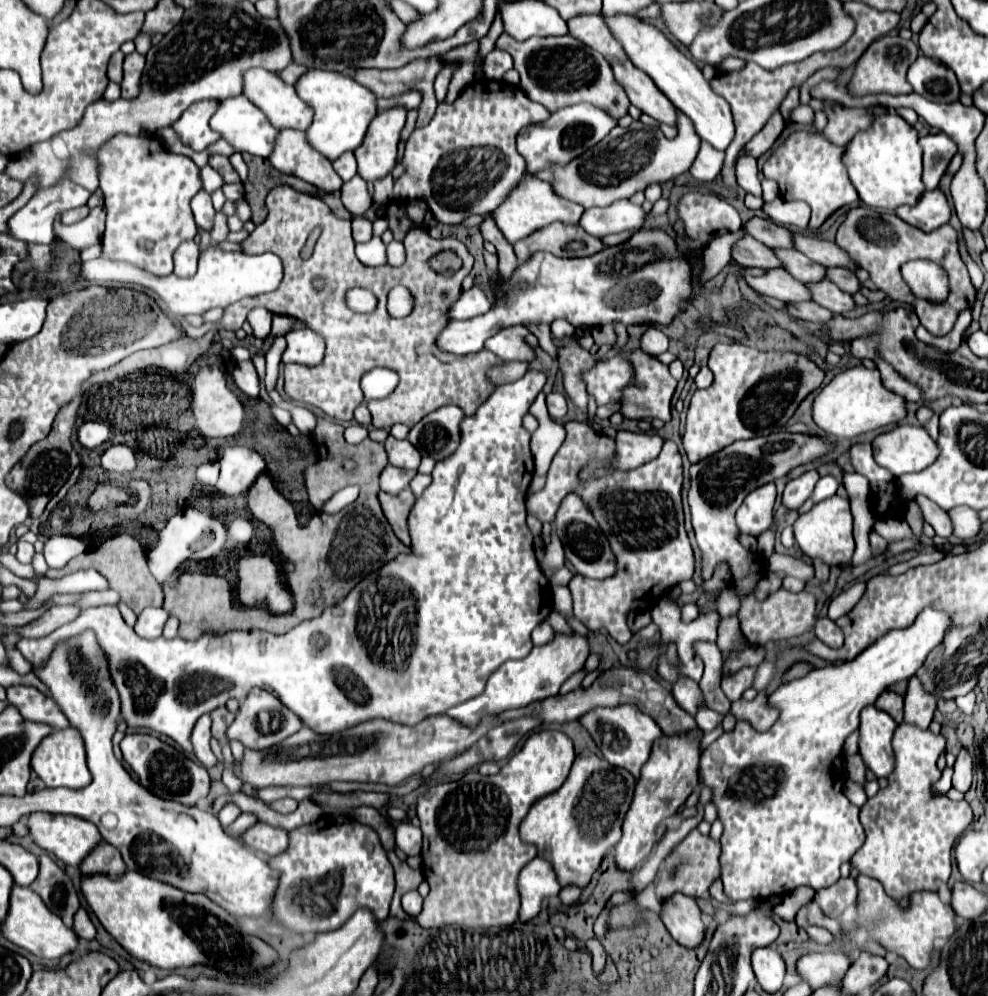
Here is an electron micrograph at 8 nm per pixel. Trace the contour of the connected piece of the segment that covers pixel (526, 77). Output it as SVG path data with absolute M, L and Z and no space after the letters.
M506 32L498 38L496 48L506 50L514 58L514 68L522 76L520 90L532 100L546 106L550 112L588 102L602 110L608 110L614 118L622 118L628 112L630 100L626 90L616 82L610 64L598 54L596 50L588 48L584 42L576 40L574 36L556 36L556 38L528 38L518 42L510 38Z

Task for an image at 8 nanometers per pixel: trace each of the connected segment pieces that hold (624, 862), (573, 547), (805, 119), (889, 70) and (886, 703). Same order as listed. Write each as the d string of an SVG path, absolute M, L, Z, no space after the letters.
M664 736L656 742L652 758L646 762L642 776L636 784L636 794L630 810L622 824L622 838L616 844L616 866L622 872L632 872L640 866L644 858L650 856L656 842L662 840L666 832L666 818L674 816L678 808L686 802L692 790L698 786L698 742L684 742L684 738Z
M568 494L556 514L554 520L556 532L562 540L566 558L572 562L572 566L576 568L576 572L584 578L594 578L594 580L606 580L612 578L616 574L616 556L612 554L610 542L604 538L602 528L598 526L598 522L594 520L588 504L582 500L582 496Z
M799 105L790 114L793 123L812 124L814 111L809 105Z
M886 34L884 38L872 42L868 50L860 56L856 72L850 80L850 92L862 96L862 94L878 94L878 92L888 92L888 94L910 94L912 86L906 80L906 72L912 66L912 62L918 58L920 50L912 40L902 40L896 34Z
M888 692L888 694L884 694L884 698L880 698L880 702L876 702L874 706L880 708L880 710L884 710L884 712L888 712L888 714L896 720L896 724L902 724L902 722L904 722L904 700L902 700L898 694Z

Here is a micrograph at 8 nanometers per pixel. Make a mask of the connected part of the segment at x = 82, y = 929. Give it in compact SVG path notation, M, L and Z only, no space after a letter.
M82 907L78 910L76 918L74 918L74 930L84 940L94 940L96 938L96 928L94 928L88 912Z

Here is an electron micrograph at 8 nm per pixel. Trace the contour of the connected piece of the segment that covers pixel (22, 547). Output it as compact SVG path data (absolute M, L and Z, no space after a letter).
M19 539L16 558L18 558L22 564L32 564L32 558L34 558L34 554L36 554L36 552L34 552L32 544L28 544L28 542Z

